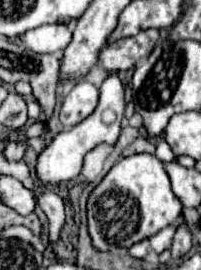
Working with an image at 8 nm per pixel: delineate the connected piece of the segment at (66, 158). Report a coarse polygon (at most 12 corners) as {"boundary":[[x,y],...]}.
{"boundary":[[110,74],[86,120],[52,138],[36,160],[38,182],[78,178],[84,156],[116,144],[122,82]]}

